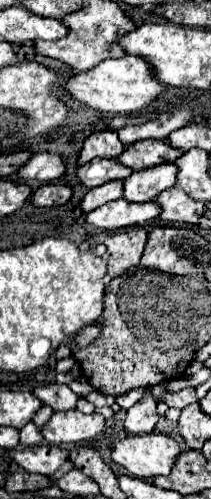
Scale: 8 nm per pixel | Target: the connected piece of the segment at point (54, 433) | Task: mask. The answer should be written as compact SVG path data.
M80 410L54 412L48 424L42 428L44 438L50 444L76 444L90 440L104 430L104 416L98 412L82 414Z

